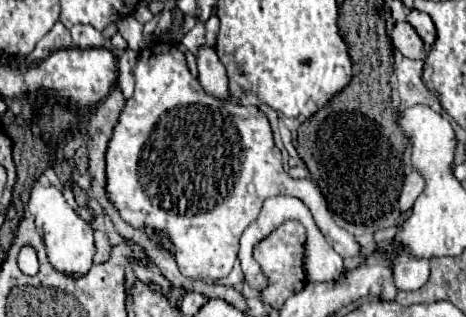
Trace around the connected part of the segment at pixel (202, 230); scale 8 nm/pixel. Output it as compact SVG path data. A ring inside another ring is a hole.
M174 44L144 48L134 66L134 80L134 96L126 102L106 152L108 196L120 216L134 228L150 226L156 232L170 236L176 248L178 268L184 276L204 280L208 284L228 276L238 256L240 234L258 218L262 204L278 194L300 198L312 212L324 238L336 252L340 252L342 258L356 256L360 252L354 236L336 226L332 214L328 214L328 204L324 202L320 188L306 178L294 180L284 171L280 150L272 140L268 118L256 106L234 104L204 92L198 80L190 74L184 54Z

